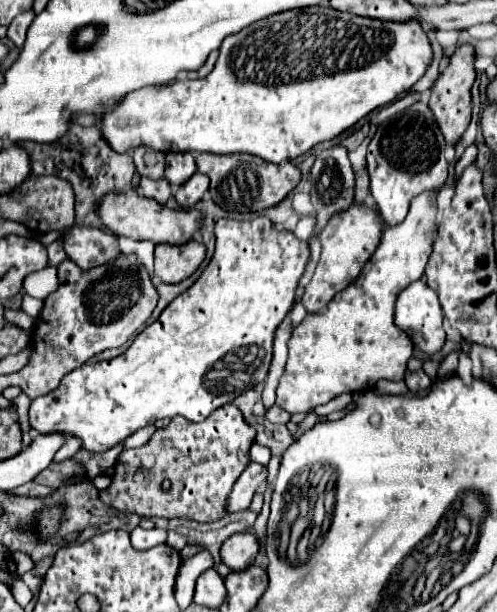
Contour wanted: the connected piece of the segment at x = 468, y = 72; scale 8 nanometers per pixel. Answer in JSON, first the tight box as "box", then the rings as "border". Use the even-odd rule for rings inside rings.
{"box":[429,46,475,144],"border":[[[471,46],[457,48],[457,52],[449,60],[449,66],[443,70],[441,78],[431,88],[429,108],[435,114],[435,120],[437,120],[437,126],[443,134],[443,138],[451,144],[457,144],[461,140],[461,136],[465,134],[465,130],[471,122],[471,86],[473,86],[473,80],[475,80],[473,54],[475,52],[473,52]]]}

